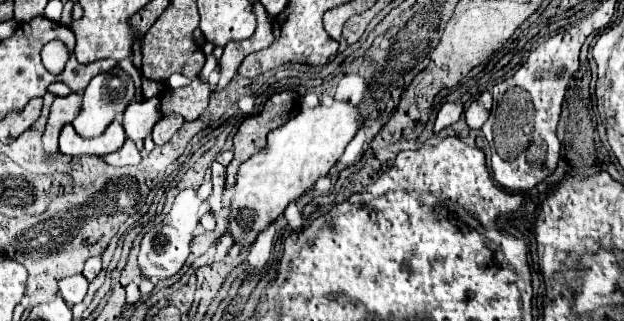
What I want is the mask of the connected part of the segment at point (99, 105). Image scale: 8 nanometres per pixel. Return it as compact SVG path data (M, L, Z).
M99 74L89 82L83 92L83 108L79 116L73 120L73 128L83 138L99 136L109 122L119 118L135 99L134 83L127 84L124 94L115 94L115 88L109 90L109 82L115 74Z

